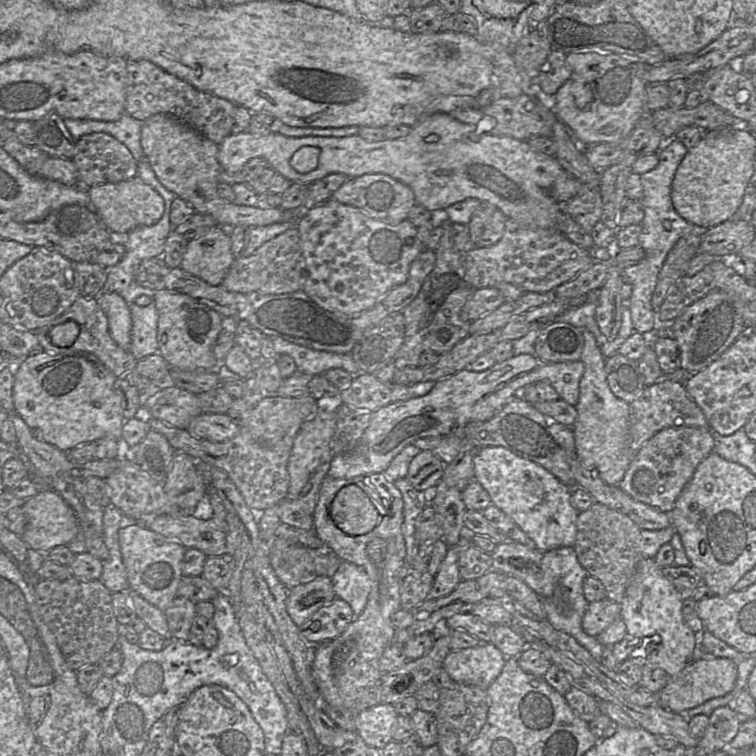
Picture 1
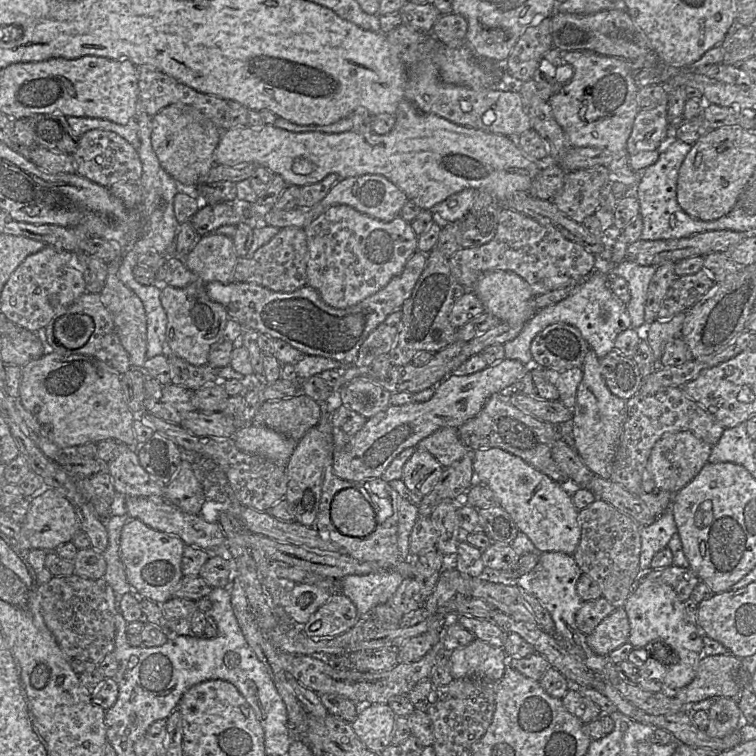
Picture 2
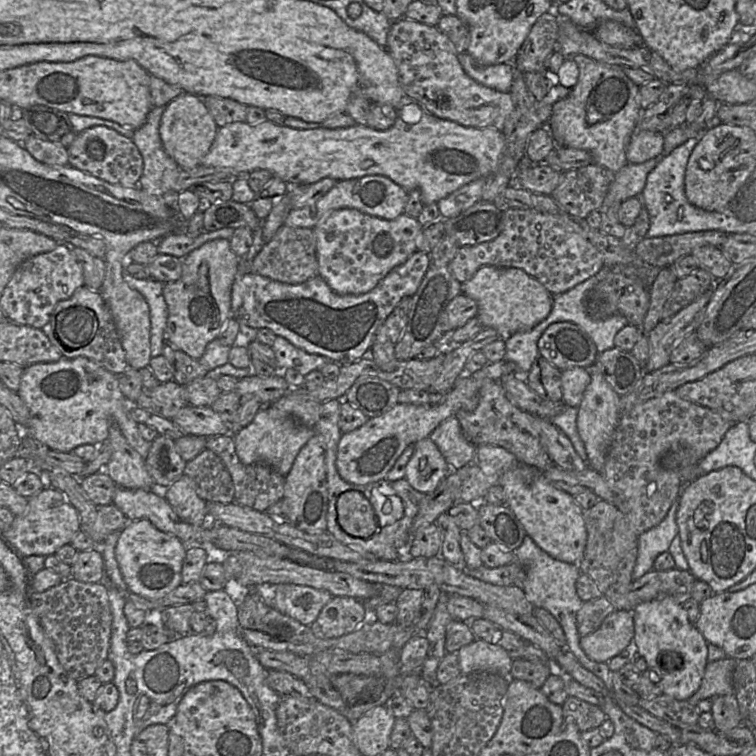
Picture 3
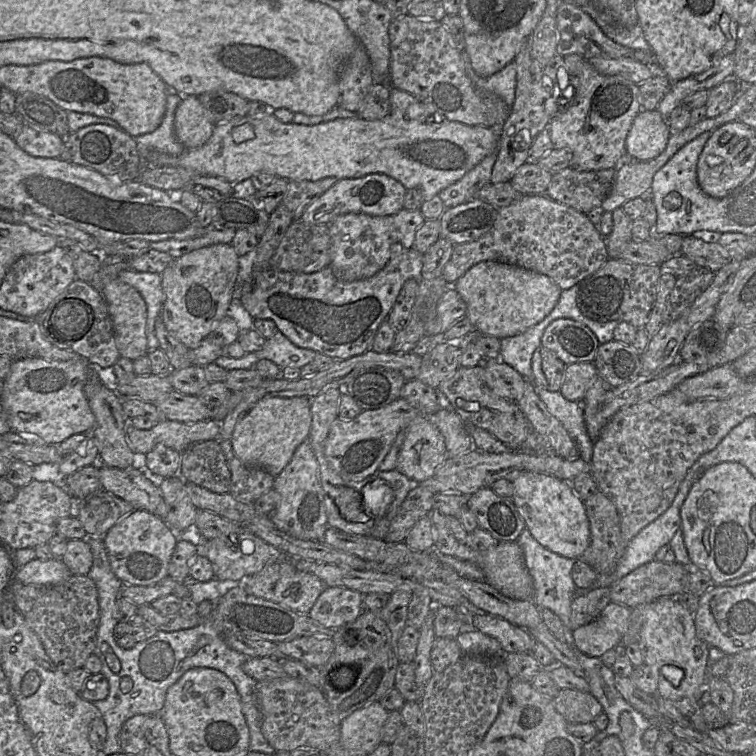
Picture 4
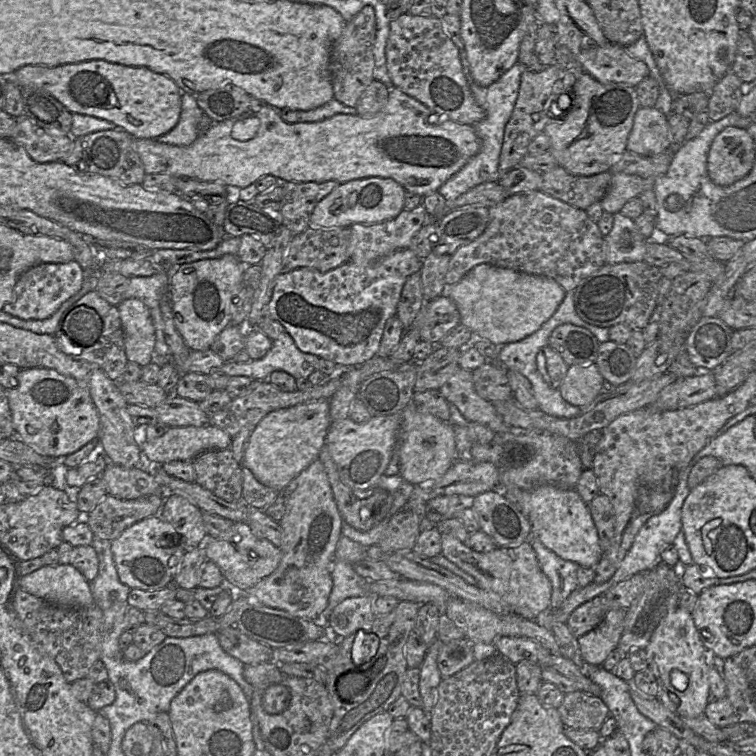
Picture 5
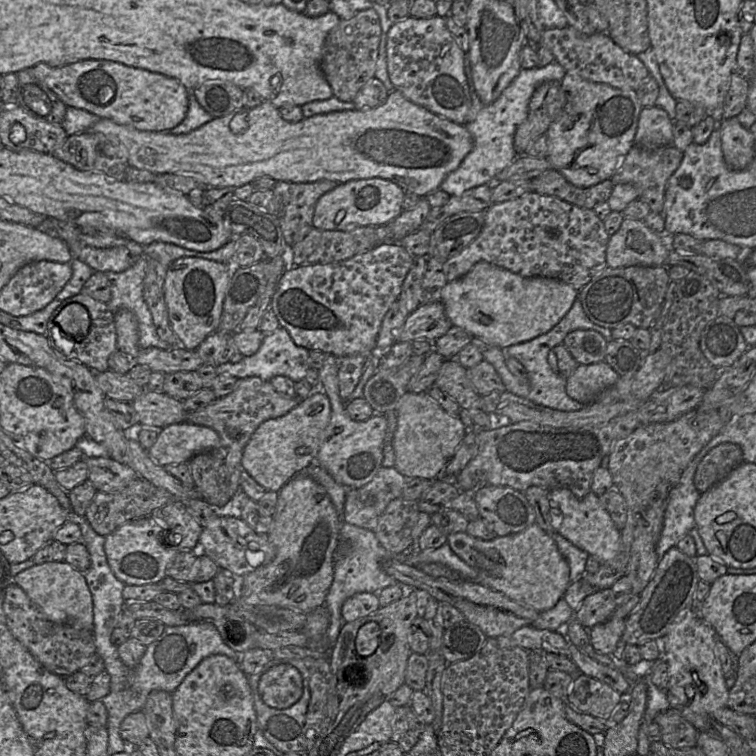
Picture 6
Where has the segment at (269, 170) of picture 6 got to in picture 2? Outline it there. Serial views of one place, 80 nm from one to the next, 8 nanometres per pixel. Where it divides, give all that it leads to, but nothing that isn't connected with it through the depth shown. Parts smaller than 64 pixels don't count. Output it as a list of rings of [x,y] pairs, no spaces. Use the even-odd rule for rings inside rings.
[[[403,99],[397,108],[396,111],[396,123],[393,129],[385,134],[378,135],[375,133],[370,134],[359,134],[354,131],[347,131],[343,133],[335,133],[335,134],[327,134],[322,132],[302,132],[295,133],[280,129],[275,127],[274,125],[264,124],[259,128],[250,128],[250,127],[239,127],[233,128],[225,131],[220,131],[219,142],[213,153],[213,163],[214,165],[224,165],[224,166],[236,166],[242,163],[254,163],[258,166],[263,166],[269,169],[273,174],[280,175],[287,185],[295,185],[298,187],[302,187],[304,185],[314,184],[321,180],[323,180],[329,174],[336,174],[340,179],[356,177],[365,174],[376,174],[382,175],[391,181],[395,186],[397,186],[400,190],[402,190],[407,198],[413,201],[416,205],[418,205],[422,210],[431,210],[435,205],[443,202],[451,195],[461,192],[466,188],[473,188],[478,191],[487,191],[489,192],[493,198],[495,199],[495,203],[500,205],[504,203],[509,196],[518,191],[529,191],[532,181],[534,177],[539,172],[540,168],[547,162],[538,162],[527,155],[521,150],[516,142],[516,138],[510,138],[508,136],[495,134],[491,132],[487,132],[480,129],[473,129],[470,127],[465,127],[462,125],[457,125],[443,117],[435,115],[433,113],[426,113],[418,108],[413,102],[408,99]]]

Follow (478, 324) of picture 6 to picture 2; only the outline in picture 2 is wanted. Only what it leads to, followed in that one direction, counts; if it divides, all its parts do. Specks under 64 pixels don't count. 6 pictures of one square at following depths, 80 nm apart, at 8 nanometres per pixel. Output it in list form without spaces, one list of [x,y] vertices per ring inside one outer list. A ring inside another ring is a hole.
[[[486,272],[472,290],[500,322],[525,325],[538,310],[529,284],[514,272]]]

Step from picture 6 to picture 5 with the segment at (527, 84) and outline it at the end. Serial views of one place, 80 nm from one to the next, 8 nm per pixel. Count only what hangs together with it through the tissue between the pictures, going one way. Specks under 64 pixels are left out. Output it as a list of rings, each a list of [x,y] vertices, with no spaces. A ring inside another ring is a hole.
[[[460,51],[460,59],[463,67],[463,73],[475,101],[481,108],[484,109],[486,115],[484,119],[474,125],[474,129],[480,141],[479,151],[438,189],[439,193],[446,201],[458,198],[480,184],[486,182],[497,182],[499,180],[498,168],[504,130],[506,124],[511,118],[519,94],[521,74],[526,69],[521,63],[516,63],[508,71],[501,75],[497,81],[487,87],[483,87],[473,80],[467,56],[464,51]]]

